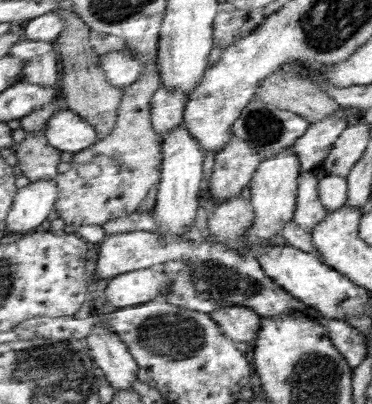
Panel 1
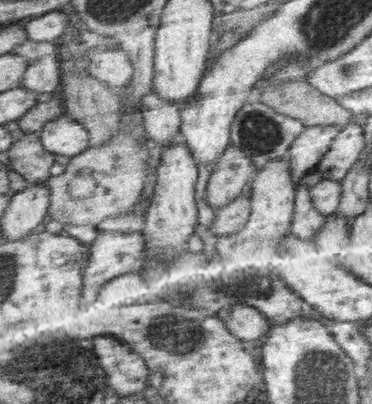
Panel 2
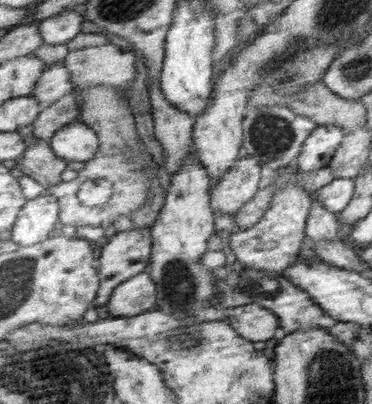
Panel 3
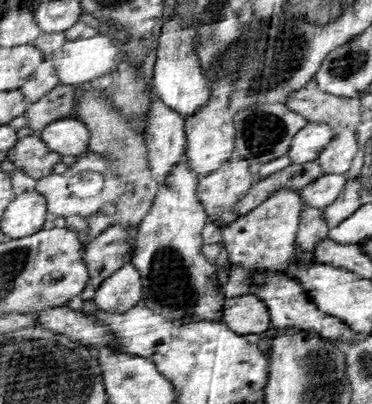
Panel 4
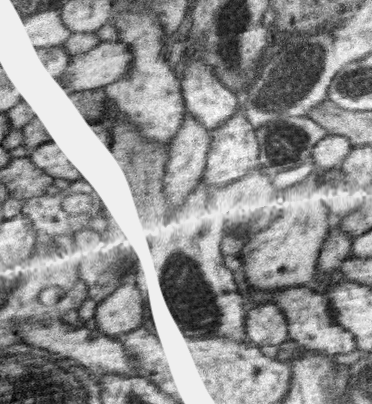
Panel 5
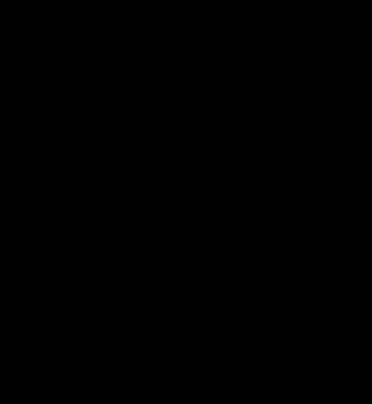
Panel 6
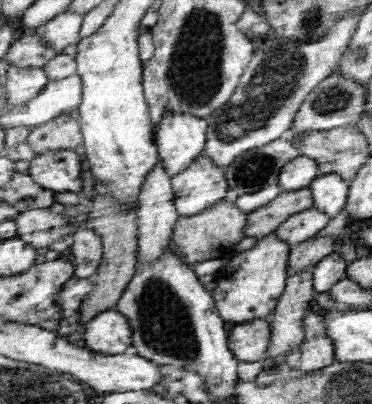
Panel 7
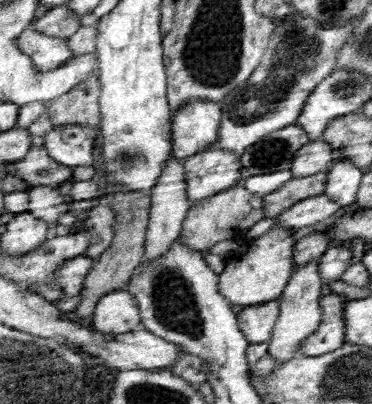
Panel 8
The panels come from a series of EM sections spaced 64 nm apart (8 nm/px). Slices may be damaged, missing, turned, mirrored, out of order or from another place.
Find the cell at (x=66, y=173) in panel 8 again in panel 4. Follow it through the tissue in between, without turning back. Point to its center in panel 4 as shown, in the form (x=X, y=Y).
(x=32, y=155)

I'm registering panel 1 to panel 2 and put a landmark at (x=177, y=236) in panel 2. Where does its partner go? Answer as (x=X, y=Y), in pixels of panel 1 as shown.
(x=182, y=235)

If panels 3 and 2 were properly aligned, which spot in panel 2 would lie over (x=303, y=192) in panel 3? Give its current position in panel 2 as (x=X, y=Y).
(x=290, y=195)

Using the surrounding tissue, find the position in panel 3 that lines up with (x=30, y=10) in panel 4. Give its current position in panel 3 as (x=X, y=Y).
(x=38, y=19)

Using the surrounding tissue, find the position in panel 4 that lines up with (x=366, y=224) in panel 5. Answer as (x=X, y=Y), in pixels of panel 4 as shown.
(x=339, y=217)

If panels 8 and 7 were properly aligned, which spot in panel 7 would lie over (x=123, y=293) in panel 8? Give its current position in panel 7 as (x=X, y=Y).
(x=115, y=317)

